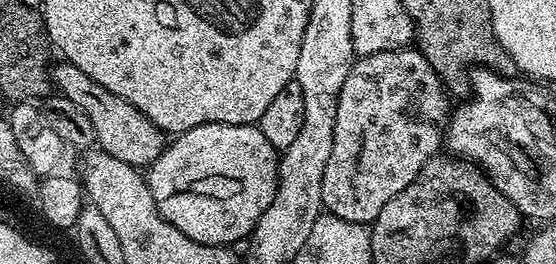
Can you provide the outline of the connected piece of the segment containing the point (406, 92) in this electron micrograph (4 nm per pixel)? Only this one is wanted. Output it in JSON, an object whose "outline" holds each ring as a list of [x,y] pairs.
{"outline":[[[416,47],[392,49],[354,60],[339,92],[335,143],[331,143],[331,156],[323,171],[322,206],[339,219],[363,226],[372,223],[383,206],[406,189],[432,157],[438,156],[440,149],[437,148],[442,148],[445,127],[451,116],[449,100],[451,97],[441,76]]]}

